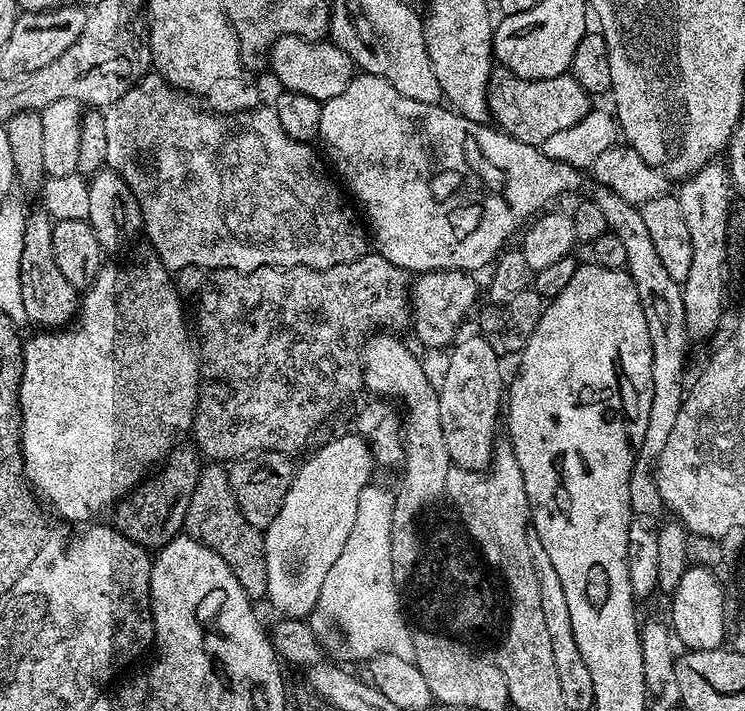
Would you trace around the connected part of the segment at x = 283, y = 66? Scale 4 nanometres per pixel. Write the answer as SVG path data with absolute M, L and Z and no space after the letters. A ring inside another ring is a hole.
M280 36L268 50L267 67L272 68L281 89L306 94L321 102L342 94L354 75L350 57L338 45L324 38Z

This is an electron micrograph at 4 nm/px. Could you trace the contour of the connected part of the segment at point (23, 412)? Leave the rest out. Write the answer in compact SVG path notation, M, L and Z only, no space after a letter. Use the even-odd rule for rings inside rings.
M155 258L145 264L108 264L98 270L98 274L87 285L80 301L80 310L71 324L55 330L40 330L23 341L24 361L20 379L20 449L24 455L24 475L41 501L52 503L52 508L64 520L83 525L93 519L92 512L103 508L111 509L124 499L133 488L168 459L168 453L177 447L180 435L187 433L196 417L196 399L200 396L200 369L198 352L194 347L194 336L190 331L190 320L184 317L184 304L172 285L173 277L167 268Z

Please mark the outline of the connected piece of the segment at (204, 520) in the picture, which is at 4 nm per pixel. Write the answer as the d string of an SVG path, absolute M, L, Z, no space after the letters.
M212 462L201 467L194 494L190 494L190 506L184 519L184 532L199 544L214 550L214 554L218 554L218 558L222 558L222 562L230 566L230 574L238 578L238 586L242 586L249 600L259 602L267 597L264 534L261 529L250 526L246 518L242 518L242 510L228 481L228 468L223 463Z

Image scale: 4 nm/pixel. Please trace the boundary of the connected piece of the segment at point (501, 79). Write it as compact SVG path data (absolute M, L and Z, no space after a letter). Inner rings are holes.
M500 70L488 82L488 107L494 113L494 120L496 116L495 123L518 142L537 146L546 142L552 134L581 122L584 116L590 112L588 100L590 101L590 93L570 74L541 80L524 80L510 71Z

